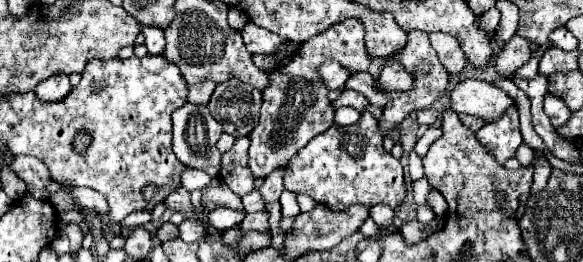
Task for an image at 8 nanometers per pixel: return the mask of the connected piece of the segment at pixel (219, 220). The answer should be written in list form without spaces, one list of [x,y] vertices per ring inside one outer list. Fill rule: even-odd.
[[[216,208],[216,212],[210,212],[210,226],[218,228],[218,230],[228,230],[238,226],[244,220],[246,212],[236,212],[236,210],[228,210],[228,208]]]

